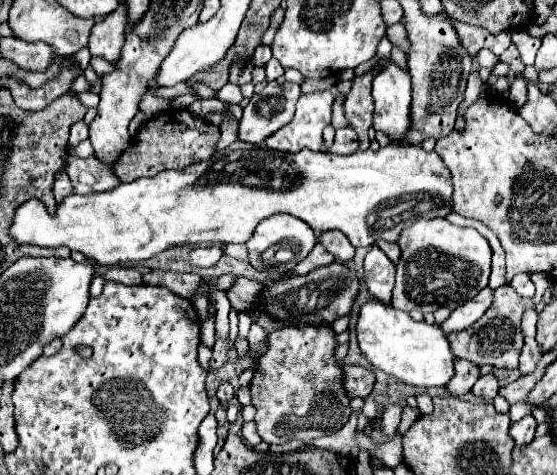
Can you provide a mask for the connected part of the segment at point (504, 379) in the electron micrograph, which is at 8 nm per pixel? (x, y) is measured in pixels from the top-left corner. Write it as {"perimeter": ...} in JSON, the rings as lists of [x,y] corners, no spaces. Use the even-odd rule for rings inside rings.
{"perimeter":[[[494,368],[493,374],[497,376],[497,380],[499,380],[499,386],[505,386],[505,384],[511,384],[511,382],[515,382],[519,376],[521,376],[521,372],[518,369],[497,369]]]}

